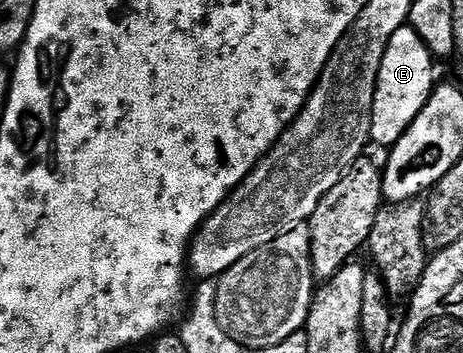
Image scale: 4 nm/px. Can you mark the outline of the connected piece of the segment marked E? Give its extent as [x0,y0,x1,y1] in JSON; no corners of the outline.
[367,26,437,149]

